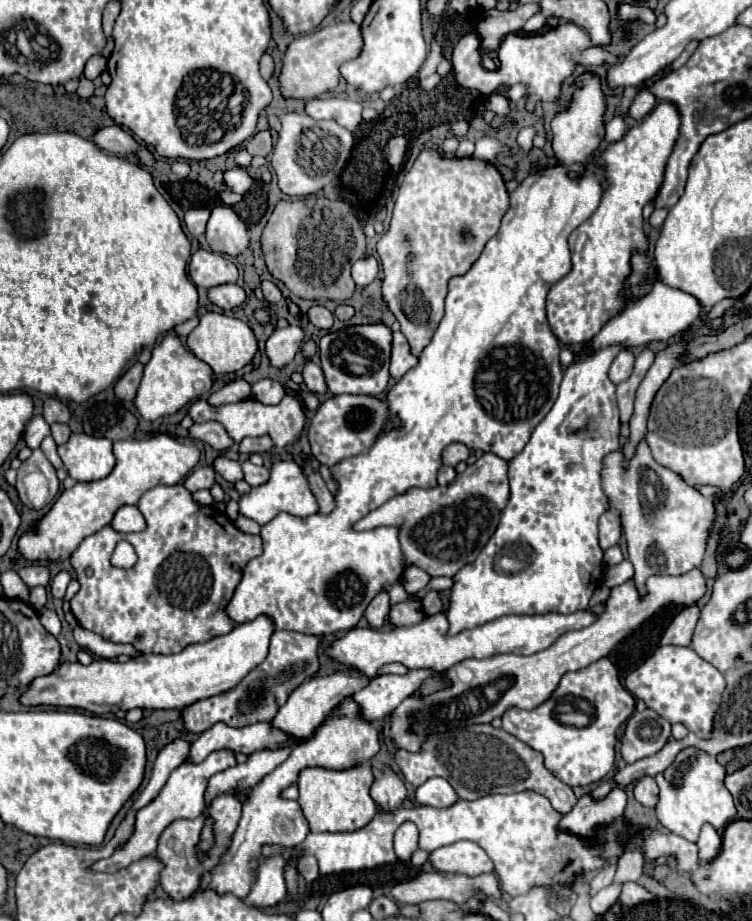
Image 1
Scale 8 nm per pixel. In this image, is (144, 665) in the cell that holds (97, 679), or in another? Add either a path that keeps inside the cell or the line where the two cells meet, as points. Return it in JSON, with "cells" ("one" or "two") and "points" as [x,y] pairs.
{"cells":"one","points":[[124,680]]}

